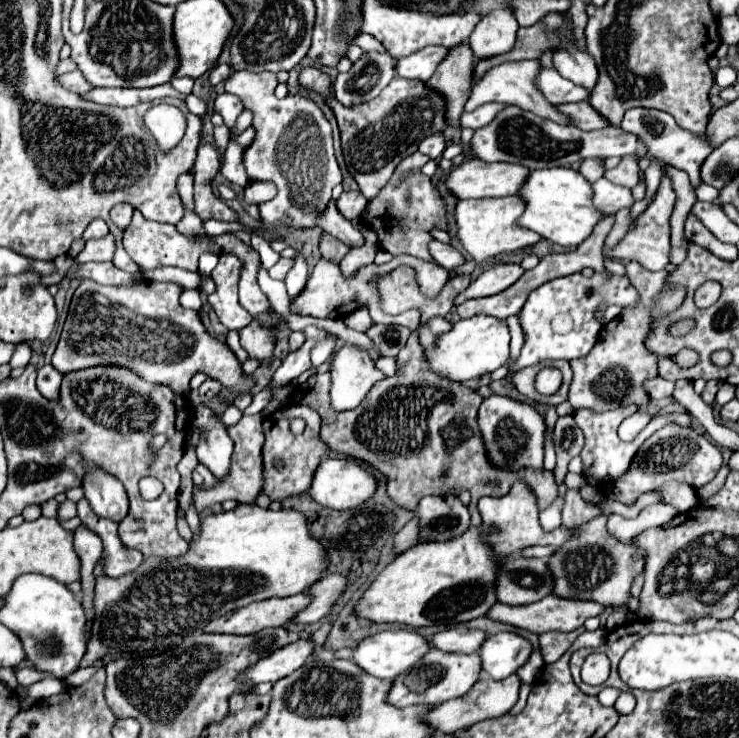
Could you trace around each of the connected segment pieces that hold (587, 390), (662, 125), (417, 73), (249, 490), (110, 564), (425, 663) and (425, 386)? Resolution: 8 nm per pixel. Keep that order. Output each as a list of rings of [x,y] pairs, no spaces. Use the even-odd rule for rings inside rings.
[[[627,263],[627,275],[633,287],[639,291],[639,307],[633,311],[623,311],[611,323],[601,329],[597,345],[591,349],[591,355],[583,359],[571,361],[573,381],[569,387],[569,403],[575,411],[591,409],[591,411],[611,411],[611,407],[625,407],[627,403],[637,405],[639,409],[651,403],[651,397],[645,389],[645,381],[659,375],[659,365],[655,353],[645,349],[645,339],[653,331],[653,321],[669,315],[677,307],[683,305],[685,287],[675,287],[667,283],[667,271],[647,271],[639,263]]]
[[[629,109],[627,113],[625,113],[625,117],[623,117],[623,121],[621,121],[621,127],[625,129],[625,131],[629,131],[629,133],[635,133],[635,135],[639,135],[643,141],[645,141],[645,145],[647,145],[647,149],[649,149],[649,155],[645,157],[645,161],[641,163],[641,169],[645,169],[649,163],[649,157],[659,157],[659,159],[663,159],[663,161],[667,161],[667,163],[671,163],[673,167],[679,167],[681,171],[685,171],[687,175],[689,175],[689,181],[691,181],[691,185],[697,189],[703,181],[701,181],[701,165],[703,165],[703,161],[711,155],[711,151],[713,151],[713,145],[711,145],[711,137],[707,135],[707,133],[703,133],[703,135],[695,135],[693,131],[683,131],[677,123],[675,123],[675,119],[671,117],[671,115],[667,115],[665,111],[659,111],[659,109]],[[647,117],[651,117],[651,123],[647,123],[645,119]]]
[[[425,47],[425,49],[421,49],[421,51],[405,57],[405,59],[399,59],[395,69],[397,69],[399,77],[427,81],[427,79],[431,79],[437,65],[445,57],[447,57],[447,49],[443,49],[443,47]]]
[[[261,413],[251,415],[251,417],[241,417],[241,421],[229,429],[229,435],[235,443],[231,471],[221,483],[217,483],[209,491],[195,489],[195,509],[197,509],[197,513],[201,513],[203,509],[207,509],[215,503],[223,503],[225,499],[235,499],[237,503],[255,503],[257,497],[263,493],[263,457],[261,457],[263,439],[265,439],[263,437],[263,419],[265,417]]]
[[[81,499],[77,503],[77,515],[83,521],[83,525],[87,525],[91,531],[95,531],[101,537],[103,551],[105,551],[105,573],[109,577],[113,579],[123,577],[135,571],[139,563],[143,563],[143,555],[139,551],[129,551],[121,545],[121,539],[117,535],[117,523],[95,515],[87,499]]]
[[[431,649],[415,667],[411,667],[411,671],[395,679],[389,693],[389,703],[393,703],[395,707],[409,707],[419,703],[439,705],[449,699],[465,695],[479,681],[479,675],[481,675],[479,653],[465,655],[465,653],[445,653],[439,649]]]
[[[419,329],[411,333],[407,345],[399,351],[397,365],[399,365],[397,373],[389,379],[375,383],[373,389],[363,399],[363,403],[353,411],[341,411],[339,413],[331,407],[329,395],[331,376],[329,371],[317,373],[307,383],[299,385],[293,391],[291,401],[299,403],[299,405],[309,405],[321,415],[321,439],[329,445],[329,449],[347,453],[347,455],[357,457],[357,459],[365,461],[367,465],[379,469],[389,481],[389,491],[387,491],[389,497],[405,509],[413,511],[419,505],[419,499],[423,499],[425,495],[459,495],[461,491],[469,489],[471,497],[473,497],[471,517],[473,517],[473,523],[477,525],[479,511],[477,511],[475,503],[483,495],[505,495],[515,479],[525,479],[535,489],[535,493],[539,497],[539,509],[545,509],[547,505],[553,503],[553,499],[557,497],[557,483],[555,483],[555,477],[551,471],[547,471],[547,469],[505,471],[505,469],[495,467],[487,459],[487,451],[483,451],[483,437],[479,435],[479,425],[477,425],[479,403],[483,403],[483,397],[459,381],[451,381],[443,375],[435,375],[433,371],[429,371],[429,363],[425,359],[425,349],[419,343]],[[451,387],[453,387],[453,395],[445,395]],[[485,479],[495,479],[495,481],[499,481],[499,485],[497,487],[485,487],[483,485]]]

